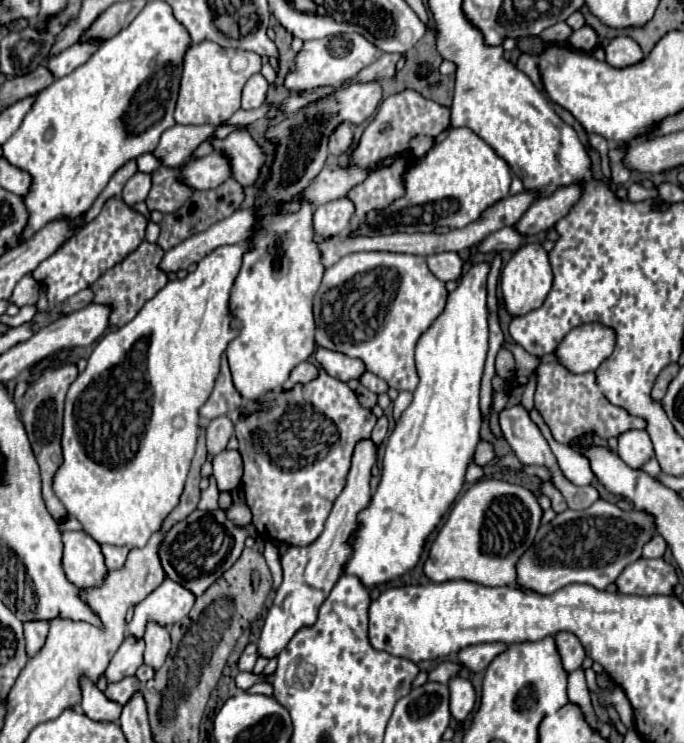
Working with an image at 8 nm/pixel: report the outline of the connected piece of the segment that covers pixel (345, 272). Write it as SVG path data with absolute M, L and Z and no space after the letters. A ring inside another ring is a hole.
M355 252L341 258L337 264L325 270L323 284L315 294L313 312L315 312L315 340L321 348L347 354L365 362L367 370L383 378L391 388L409 390L417 388L419 376L415 368L413 350L417 338L435 322L437 314L445 308L447 290L445 282L433 276L425 266L425 258L411 254L393 254L393 252Z

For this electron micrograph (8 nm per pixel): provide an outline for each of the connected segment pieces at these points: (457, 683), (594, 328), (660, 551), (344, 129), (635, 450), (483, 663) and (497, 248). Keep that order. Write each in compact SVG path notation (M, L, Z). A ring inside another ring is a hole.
M459 676L451 678L449 680L449 694L451 694L451 698L449 698L451 716L459 722L465 720L465 716L475 706L475 690L473 690L471 682L465 678L459 678Z
M599 322L581 324L573 328L561 346L557 346L555 356L561 366L573 374L593 372L607 356L611 356L615 346L615 332Z
M655 534L643 548L643 558L663 558L667 550L667 542L663 540L661 534Z
M341 124L337 126L337 130L333 130L333 138L329 138L329 150L335 156L343 156L351 150L353 146L353 132L349 124Z
M627 430L619 436L617 454L629 468L641 468L649 458L653 458L649 434L645 430Z
M503 642L467 646L459 652L459 662L473 672L481 672L493 662L493 658L497 658L497 654L501 654L505 650L507 650L507 644L503 644Z
M501 228L489 236L485 236L477 250L487 254L487 252L503 252L503 250L509 250L509 252L515 252L521 244L523 244L523 236L519 232L515 232L515 228Z

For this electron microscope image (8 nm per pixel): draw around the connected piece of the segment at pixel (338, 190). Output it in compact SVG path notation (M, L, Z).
M325 164L321 174L317 174L317 178L313 180L313 186L309 186L309 190L305 190L305 198L309 198L309 202L313 202L313 206L321 206L327 204L331 200L343 198L355 184L363 182L367 176L367 172L363 168L357 166L349 166L343 168L341 164Z

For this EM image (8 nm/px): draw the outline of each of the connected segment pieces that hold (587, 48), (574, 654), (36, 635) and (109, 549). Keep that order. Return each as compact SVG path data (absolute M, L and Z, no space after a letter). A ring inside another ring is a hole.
M583 26L569 36L569 46L579 52L591 52L597 46L597 34L593 28Z
M559 632L555 636L555 644L557 644L557 652L561 656L561 664L565 668L565 672L573 672L581 668L581 662L585 658L585 650L581 646L581 642L577 640L575 634L571 632Z
M25 622L25 642L27 642L27 656L31 658L41 650L49 632L49 622Z
M101 546L103 554L105 554L105 562L109 570L119 570L125 564L125 558L129 554L127 546Z

